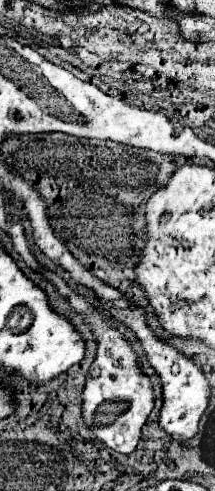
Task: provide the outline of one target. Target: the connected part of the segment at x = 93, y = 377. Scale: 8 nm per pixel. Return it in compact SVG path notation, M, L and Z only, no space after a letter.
M54 278L54 284L56 290L70 302L72 310L84 316L84 322L92 328L98 342L96 358L86 374L86 386L82 392L82 420L108 448L130 454L136 448L140 440L140 430L154 406L154 392L150 380L136 366L136 356L126 338L114 328L106 328L102 314L92 310L84 302L84 298L74 294L60 278Z

